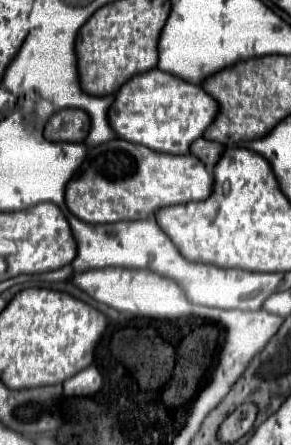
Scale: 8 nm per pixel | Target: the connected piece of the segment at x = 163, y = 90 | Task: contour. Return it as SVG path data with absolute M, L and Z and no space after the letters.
M161 69L135 75L115 95L109 109L109 125L119 139L145 145L159 153L185 155L189 145L203 135L205 127L215 119L217 103L201 89Z

